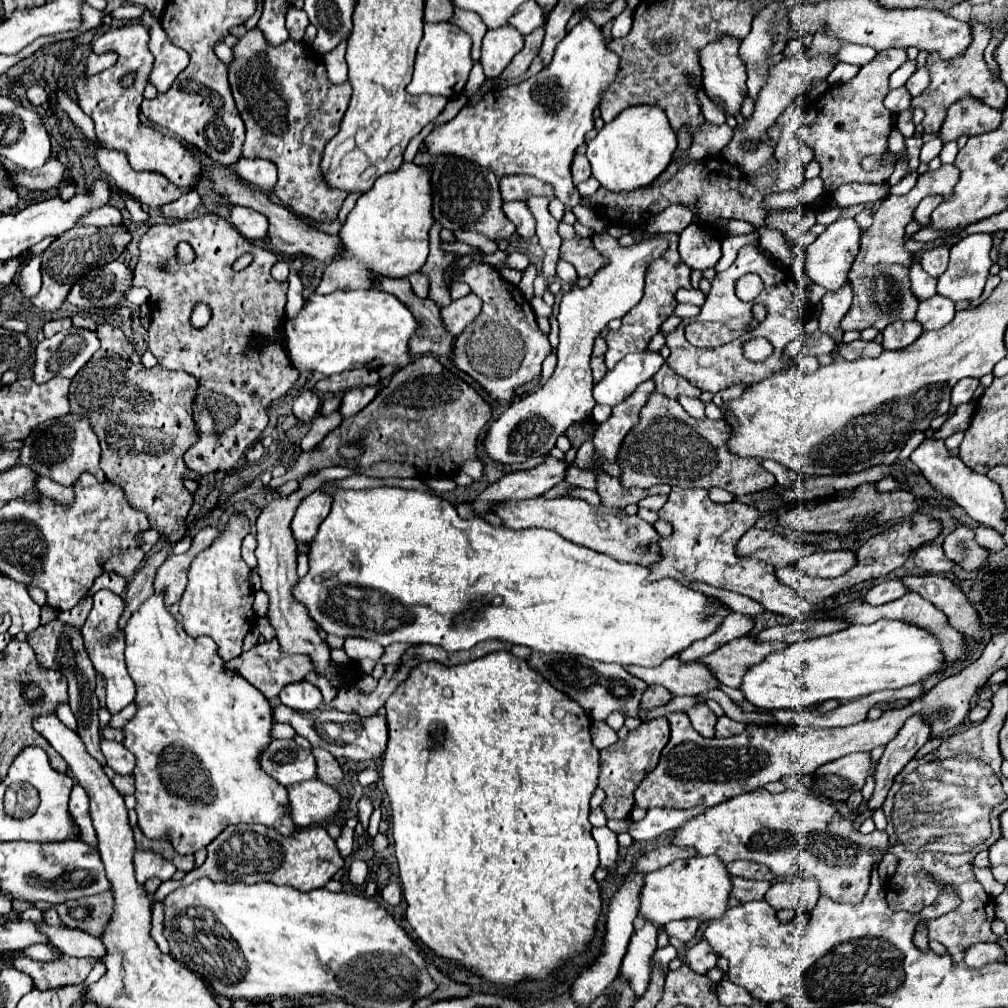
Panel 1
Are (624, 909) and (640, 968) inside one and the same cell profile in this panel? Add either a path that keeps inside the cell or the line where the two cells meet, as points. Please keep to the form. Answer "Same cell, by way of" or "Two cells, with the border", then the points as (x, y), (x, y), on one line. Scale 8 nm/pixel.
Two cells, with the border (620, 974), (622, 959), (626, 954), (628, 945), (630, 944), (630, 939), (632, 938), (633, 932), (635, 932), (635, 928), (637, 925)

